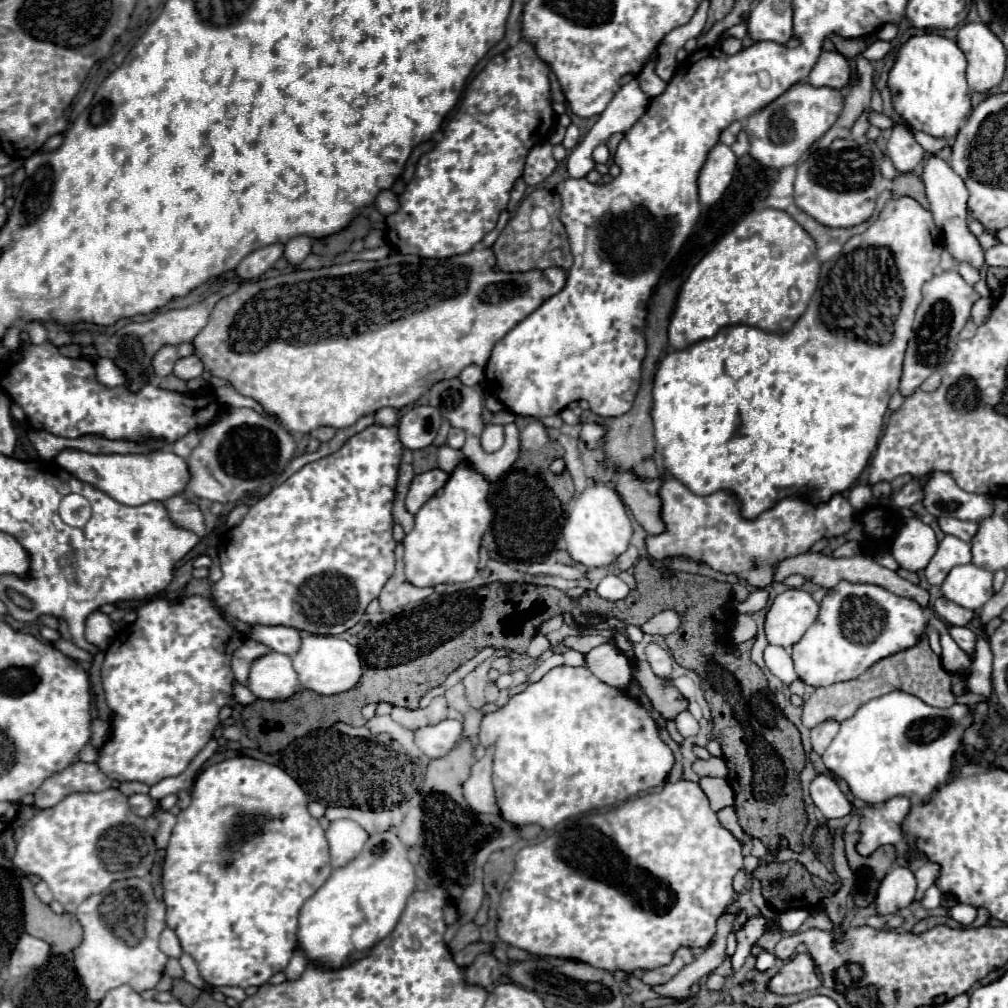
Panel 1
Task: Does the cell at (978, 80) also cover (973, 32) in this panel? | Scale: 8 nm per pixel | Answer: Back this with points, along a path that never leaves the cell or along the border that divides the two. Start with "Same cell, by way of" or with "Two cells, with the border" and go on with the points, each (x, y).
Same cell, by way of (989, 66)

